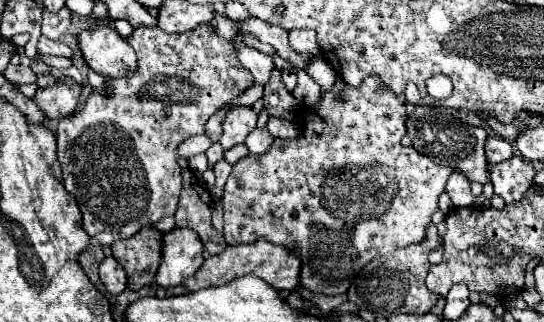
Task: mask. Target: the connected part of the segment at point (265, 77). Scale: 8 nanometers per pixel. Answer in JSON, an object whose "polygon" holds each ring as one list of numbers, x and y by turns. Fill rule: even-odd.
{"polygon":[[238,36,232,42,236,44,236,48,240,52,240,64,254,76,256,84,266,86,266,82,270,80,272,70,276,68,274,62,272,62,272,58,268,54,262,54,258,50,254,50,254,48,246,48,244,44,238,42]]}

